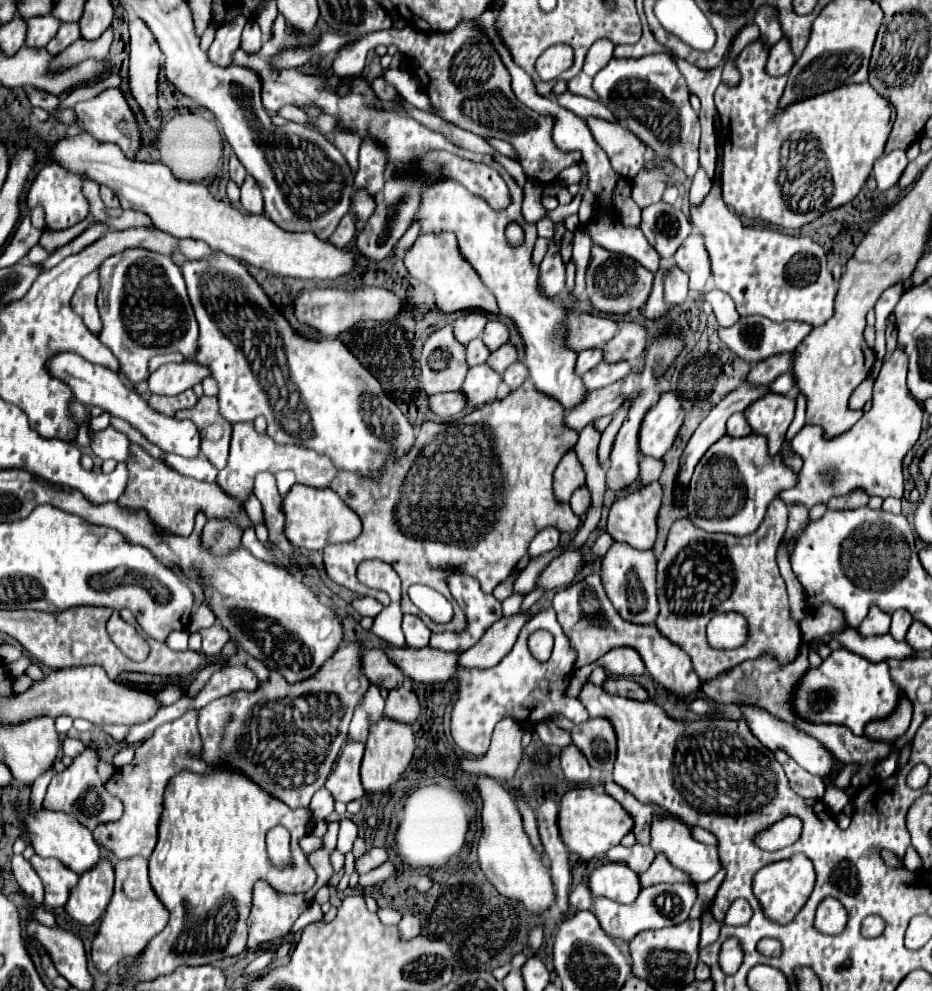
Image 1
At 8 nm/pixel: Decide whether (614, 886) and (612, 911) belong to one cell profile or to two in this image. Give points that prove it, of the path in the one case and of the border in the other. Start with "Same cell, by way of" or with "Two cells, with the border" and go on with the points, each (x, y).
Two cells, with the border (593, 897), (609, 898), (610, 900), (613, 900), (614, 902), (619, 902), (620, 904), (631, 904), (639, 896), (641, 889)

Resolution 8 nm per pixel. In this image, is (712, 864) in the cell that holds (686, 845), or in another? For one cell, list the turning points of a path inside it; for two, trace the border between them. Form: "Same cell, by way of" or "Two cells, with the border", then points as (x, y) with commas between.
Same cell, by way of (706, 865)

